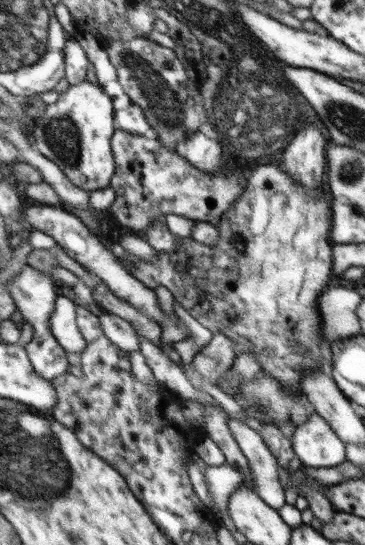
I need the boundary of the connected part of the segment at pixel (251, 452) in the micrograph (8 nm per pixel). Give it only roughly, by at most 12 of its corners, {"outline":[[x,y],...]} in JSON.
{"outline":[[228,418],[227,425],[253,472],[254,490],[282,508],[285,490],[277,459],[259,432]]}

